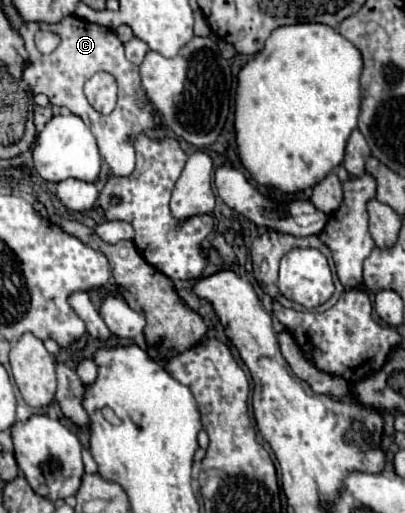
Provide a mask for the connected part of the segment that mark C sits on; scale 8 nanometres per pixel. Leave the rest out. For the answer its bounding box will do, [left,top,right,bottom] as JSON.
[19,16,153,176]

